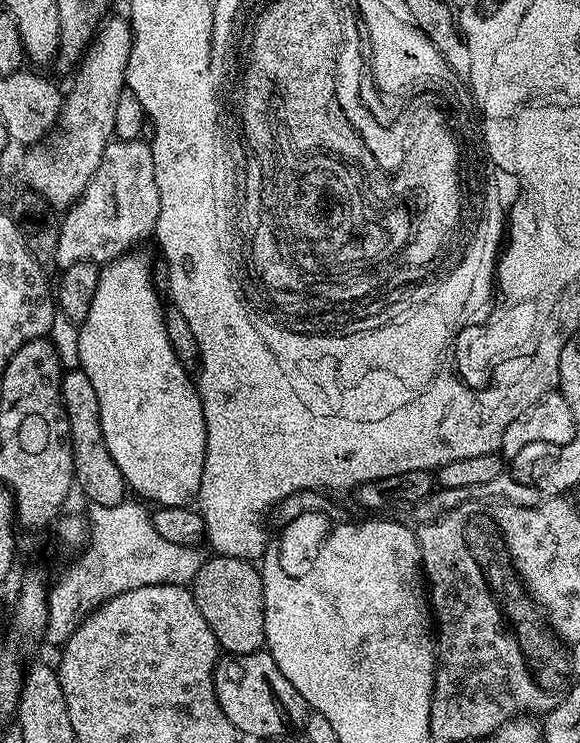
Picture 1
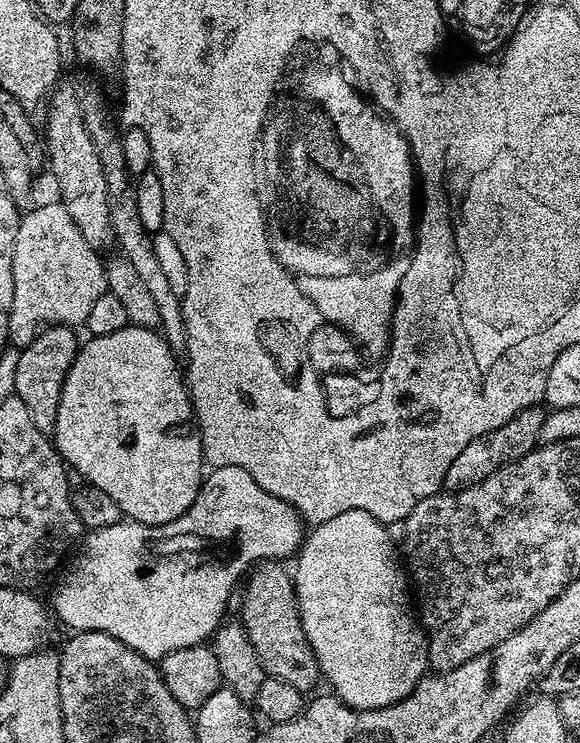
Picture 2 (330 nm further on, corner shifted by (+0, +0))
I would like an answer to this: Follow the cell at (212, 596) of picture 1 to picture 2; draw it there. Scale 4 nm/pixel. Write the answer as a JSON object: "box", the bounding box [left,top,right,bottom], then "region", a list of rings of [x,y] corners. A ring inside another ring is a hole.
{"box":[238,560,322,694],"region":[[[261,560],[247,573],[246,583],[243,585],[244,601],[240,604],[238,619],[250,638],[250,646],[258,650],[258,658],[265,673],[274,678],[282,678],[282,682],[290,682],[298,691],[308,694],[316,683],[321,683],[322,677],[314,650],[306,638],[306,630],[302,630],[300,611],[296,605],[296,585],[289,569],[287,572],[284,567],[285,565],[279,560]]]}

